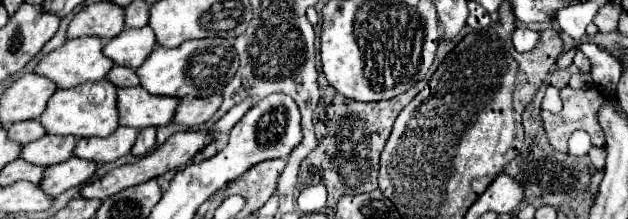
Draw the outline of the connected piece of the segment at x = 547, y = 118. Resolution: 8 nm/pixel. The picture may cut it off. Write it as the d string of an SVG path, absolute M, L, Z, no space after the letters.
M564 87L560 91L560 97L562 97L562 103L564 103L564 109L560 113L548 113L548 111L542 111L542 125L544 125L544 131L546 131L546 137L548 137L548 143L560 151L560 153L568 153L568 139L570 135L576 131L576 129L584 129L590 137L592 137L592 145L596 147L604 147L604 131L600 129L600 123L598 123L598 111L602 105L608 103L608 97L604 97L604 93L600 93L596 87L590 87L590 89L572 89L572 87Z

